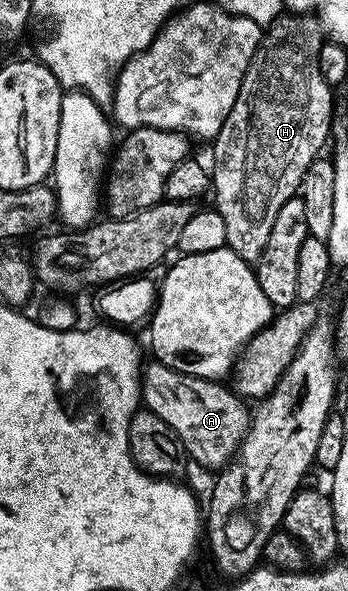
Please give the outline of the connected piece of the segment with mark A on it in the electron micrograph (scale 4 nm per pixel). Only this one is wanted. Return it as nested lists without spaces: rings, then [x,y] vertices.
[[[151,361],[141,371],[141,399],[146,410],[157,413],[173,429],[190,458],[192,455],[201,466],[214,469],[226,467],[235,458],[252,416],[248,404],[230,386],[223,385],[214,379],[174,371],[158,361]]]

